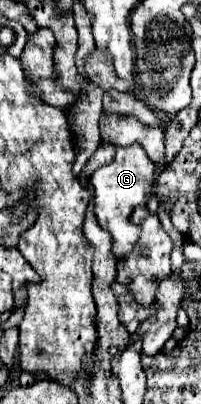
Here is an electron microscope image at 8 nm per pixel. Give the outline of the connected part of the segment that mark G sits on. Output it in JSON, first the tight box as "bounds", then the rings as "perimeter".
{"bounds":[90,143,156,261],"perimeter":[[[134,143],[130,147],[116,147],[116,159],[110,165],[100,167],[90,177],[90,183],[94,187],[94,213],[100,227],[112,235],[112,255],[116,257],[116,261],[124,261],[140,237],[140,227],[130,223],[130,215],[134,207],[146,205],[146,193],[154,185],[154,171],[156,165],[148,161],[144,149]]]}

